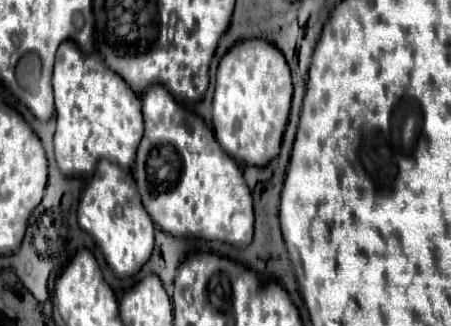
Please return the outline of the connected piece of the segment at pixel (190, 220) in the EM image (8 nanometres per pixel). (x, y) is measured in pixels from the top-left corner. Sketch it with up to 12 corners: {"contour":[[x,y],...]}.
{"contour":[[165,86],[143,96],[131,170],[175,238],[245,248],[253,202],[213,130]]}

